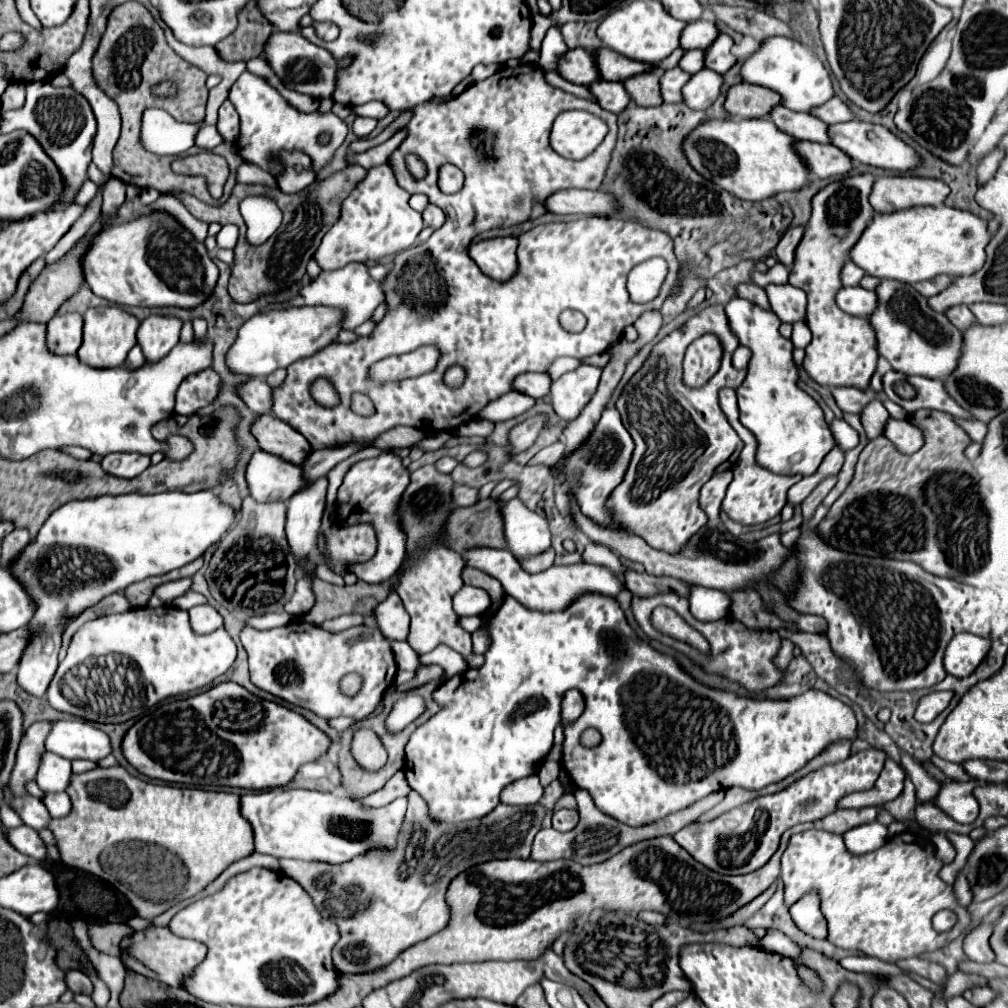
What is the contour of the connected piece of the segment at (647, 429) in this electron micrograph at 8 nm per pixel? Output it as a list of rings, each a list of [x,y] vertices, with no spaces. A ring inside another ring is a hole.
[[[706,306],[650,350],[642,368],[630,378],[616,400],[622,424],[634,440],[634,454],[624,480],[614,488],[606,508],[614,522],[638,534],[658,550],[678,552],[680,546],[706,524],[706,514],[698,506],[700,486],[710,480],[720,464],[744,446],[718,406],[718,390],[724,386],[736,390],[746,376],[746,370],[736,370],[732,366],[736,348],[738,340],[728,328],[724,306]],[[708,332],[720,336],[724,348],[722,366],[704,386],[690,388],[682,382],[684,352],[698,336]]]

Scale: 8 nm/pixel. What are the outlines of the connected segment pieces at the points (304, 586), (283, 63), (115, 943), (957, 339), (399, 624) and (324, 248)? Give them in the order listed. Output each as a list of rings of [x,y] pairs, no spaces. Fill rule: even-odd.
[[[300,578],[296,584],[296,592],[294,592],[292,600],[284,606],[284,610],[292,616],[300,616],[300,614],[306,614],[312,606],[314,606],[314,592],[310,588],[310,582]]]
[[[274,32],[264,44],[264,60],[274,70],[274,74],[284,82],[286,88],[296,90],[300,94],[308,94],[312,98],[330,98],[334,92],[336,70],[340,62],[332,58],[332,54],[320,46],[308,42],[300,32]]]
[[[90,924],[88,934],[92,940],[92,946],[96,946],[100,952],[106,954],[120,954],[120,940],[128,936],[132,928],[126,924]]]
[[[882,280],[874,290],[878,296],[878,306],[870,314],[868,322],[876,334],[876,348],[880,356],[884,356],[894,370],[906,376],[926,376],[944,380],[958,362],[962,350],[962,332],[950,324],[950,320],[932,312],[928,306],[928,298],[920,296],[914,286],[898,282],[898,280]]]
[[[392,592],[384,602],[374,608],[376,628],[388,640],[406,640],[410,628],[410,616],[402,606],[402,600],[396,592]]]
[[[388,164],[370,168],[366,178],[342,202],[338,222],[328,230],[314,254],[322,270],[342,268],[344,264],[354,262],[354,258],[356,262],[376,262],[388,254],[408,250],[424,228],[422,216],[408,206],[408,198],[410,194],[396,184]]]

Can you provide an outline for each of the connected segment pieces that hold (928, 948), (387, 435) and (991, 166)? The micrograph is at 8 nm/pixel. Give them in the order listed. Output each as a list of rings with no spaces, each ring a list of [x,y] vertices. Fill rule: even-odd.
[[[822,830],[796,834],[790,838],[782,856],[786,906],[794,904],[804,892],[816,888],[820,894],[820,912],[828,924],[830,942],[838,948],[860,950],[866,956],[890,964],[938,950],[962,934],[968,926],[968,912],[956,904],[952,886],[938,878],[942,862],[934,858],[936,852],[929,841],[906,830],[888,838],[882,848],[868,852],[868,856],[854,856],[846,850],[840,834]],[[938,910],[954,912],[958,924],[948,932],[936,932],[932,928],[932,916]]]
[[[396,426],[388,432],[384,432],[378,440],[376,446],[378,448],[410,448],[418,442],[422,442],[426,438],[426,434],[422,434],[416,428],[404,428],[404,426]]]
[[[996,148],[994,152],[990,152],[990,154],[976,166],[976,180],[978,180],[978,186],[984,186],[984,184],[994,176],[994,172],[998,170],[998,164],[1000,164],[1002,158],[1004,158],[1002,150]]]

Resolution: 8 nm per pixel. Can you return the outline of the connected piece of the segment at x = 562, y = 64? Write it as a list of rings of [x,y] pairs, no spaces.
[[[582,48],[568,50],[558,60],[556,72],[564,80],[574,82],[574,84],[582,84],[582,86],[598,80],[598,70],[596,70],[596,64],[594,64],[594,56],[588,50],[582,50]]]

